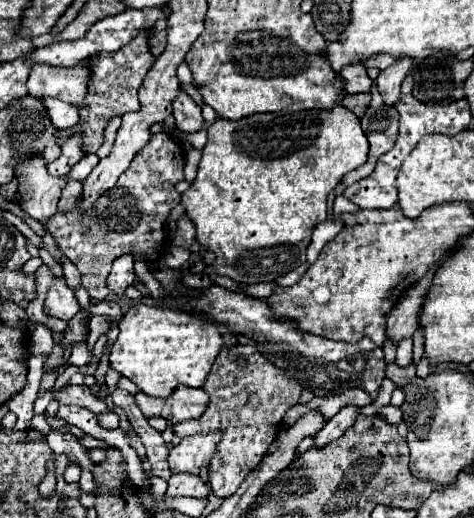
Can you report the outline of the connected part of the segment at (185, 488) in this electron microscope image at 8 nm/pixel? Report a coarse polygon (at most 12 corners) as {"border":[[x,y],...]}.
{"border":[[172,475],[166,497],[206,497],[198,475]]}

